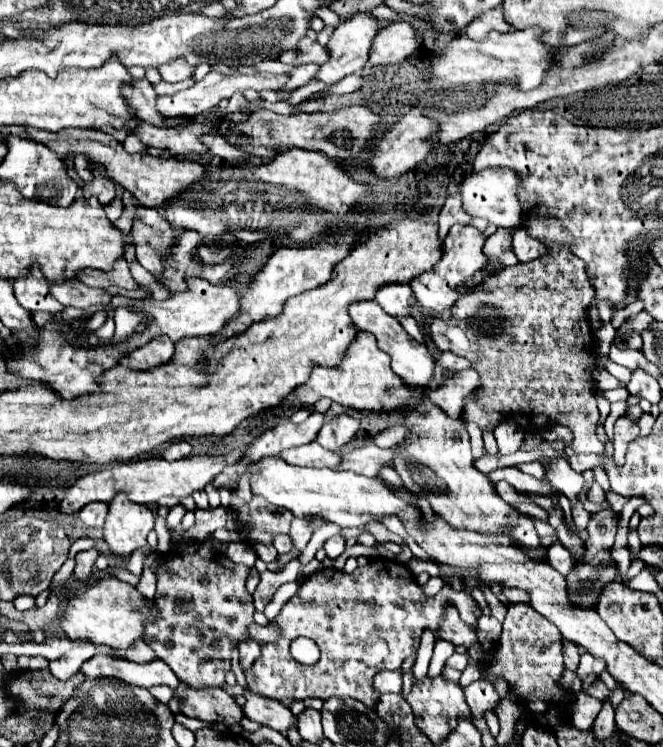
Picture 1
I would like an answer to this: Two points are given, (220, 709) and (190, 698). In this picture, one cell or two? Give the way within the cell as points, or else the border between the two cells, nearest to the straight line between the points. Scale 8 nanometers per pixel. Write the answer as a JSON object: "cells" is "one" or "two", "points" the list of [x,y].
{"cells":"one","points":[[219,707]]}

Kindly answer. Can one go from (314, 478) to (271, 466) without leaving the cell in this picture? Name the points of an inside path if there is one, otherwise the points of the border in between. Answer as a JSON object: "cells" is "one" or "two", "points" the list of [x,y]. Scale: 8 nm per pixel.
{"cells":"one","points":[[293,478]]}

